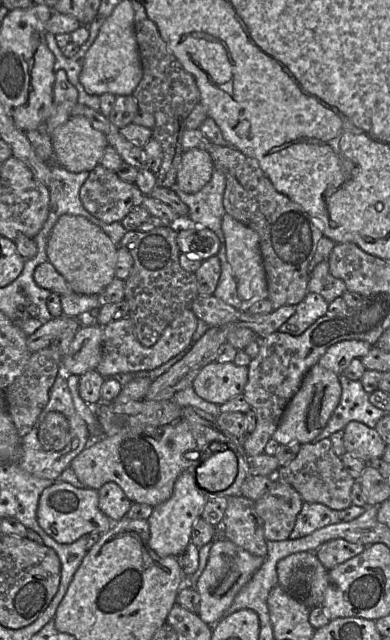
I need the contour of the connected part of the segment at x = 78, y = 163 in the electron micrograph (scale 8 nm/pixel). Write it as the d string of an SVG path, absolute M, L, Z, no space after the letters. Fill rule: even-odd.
M72 116L57 127L51 135L55 160L58 165L72 173L90 172L100 164L104 151L109 145L106 135L96 130L84 116Z

